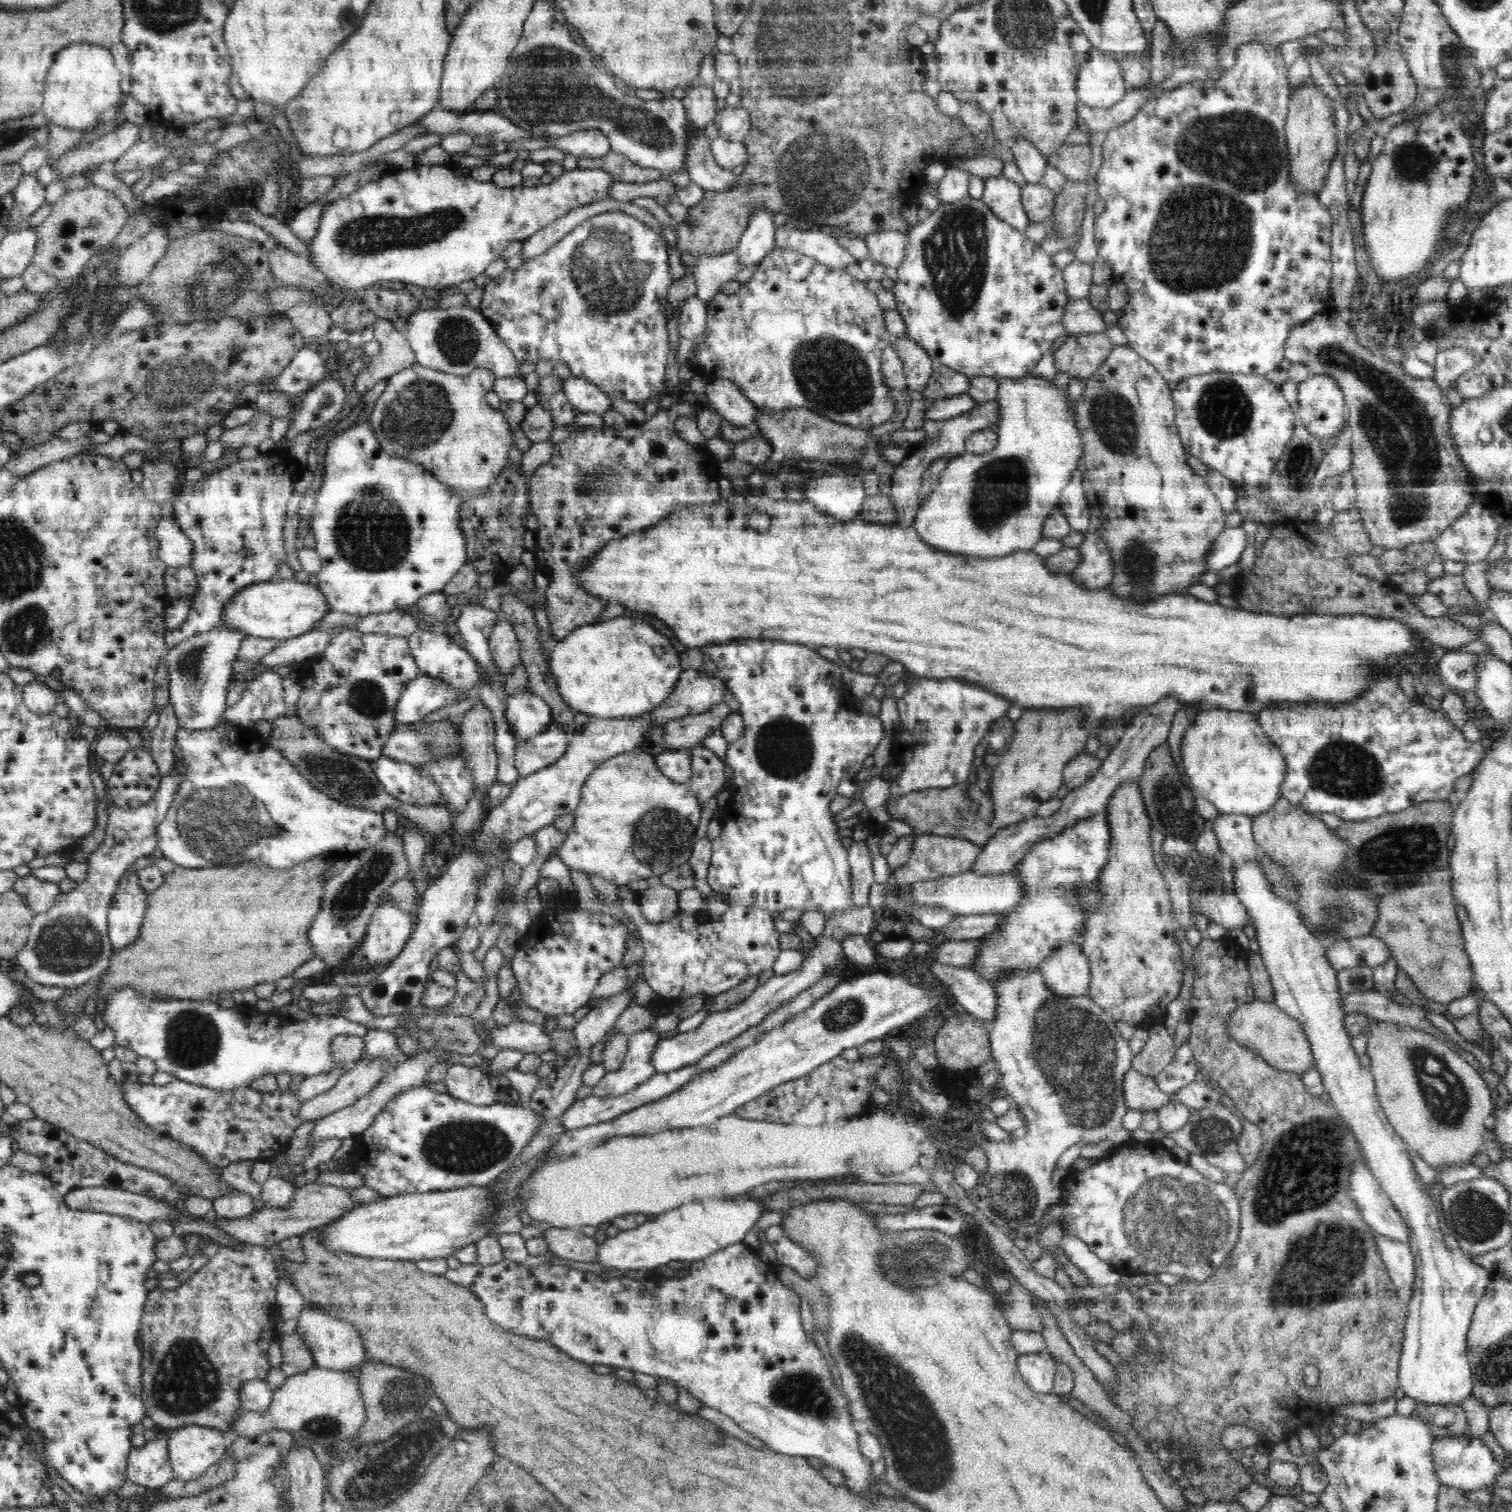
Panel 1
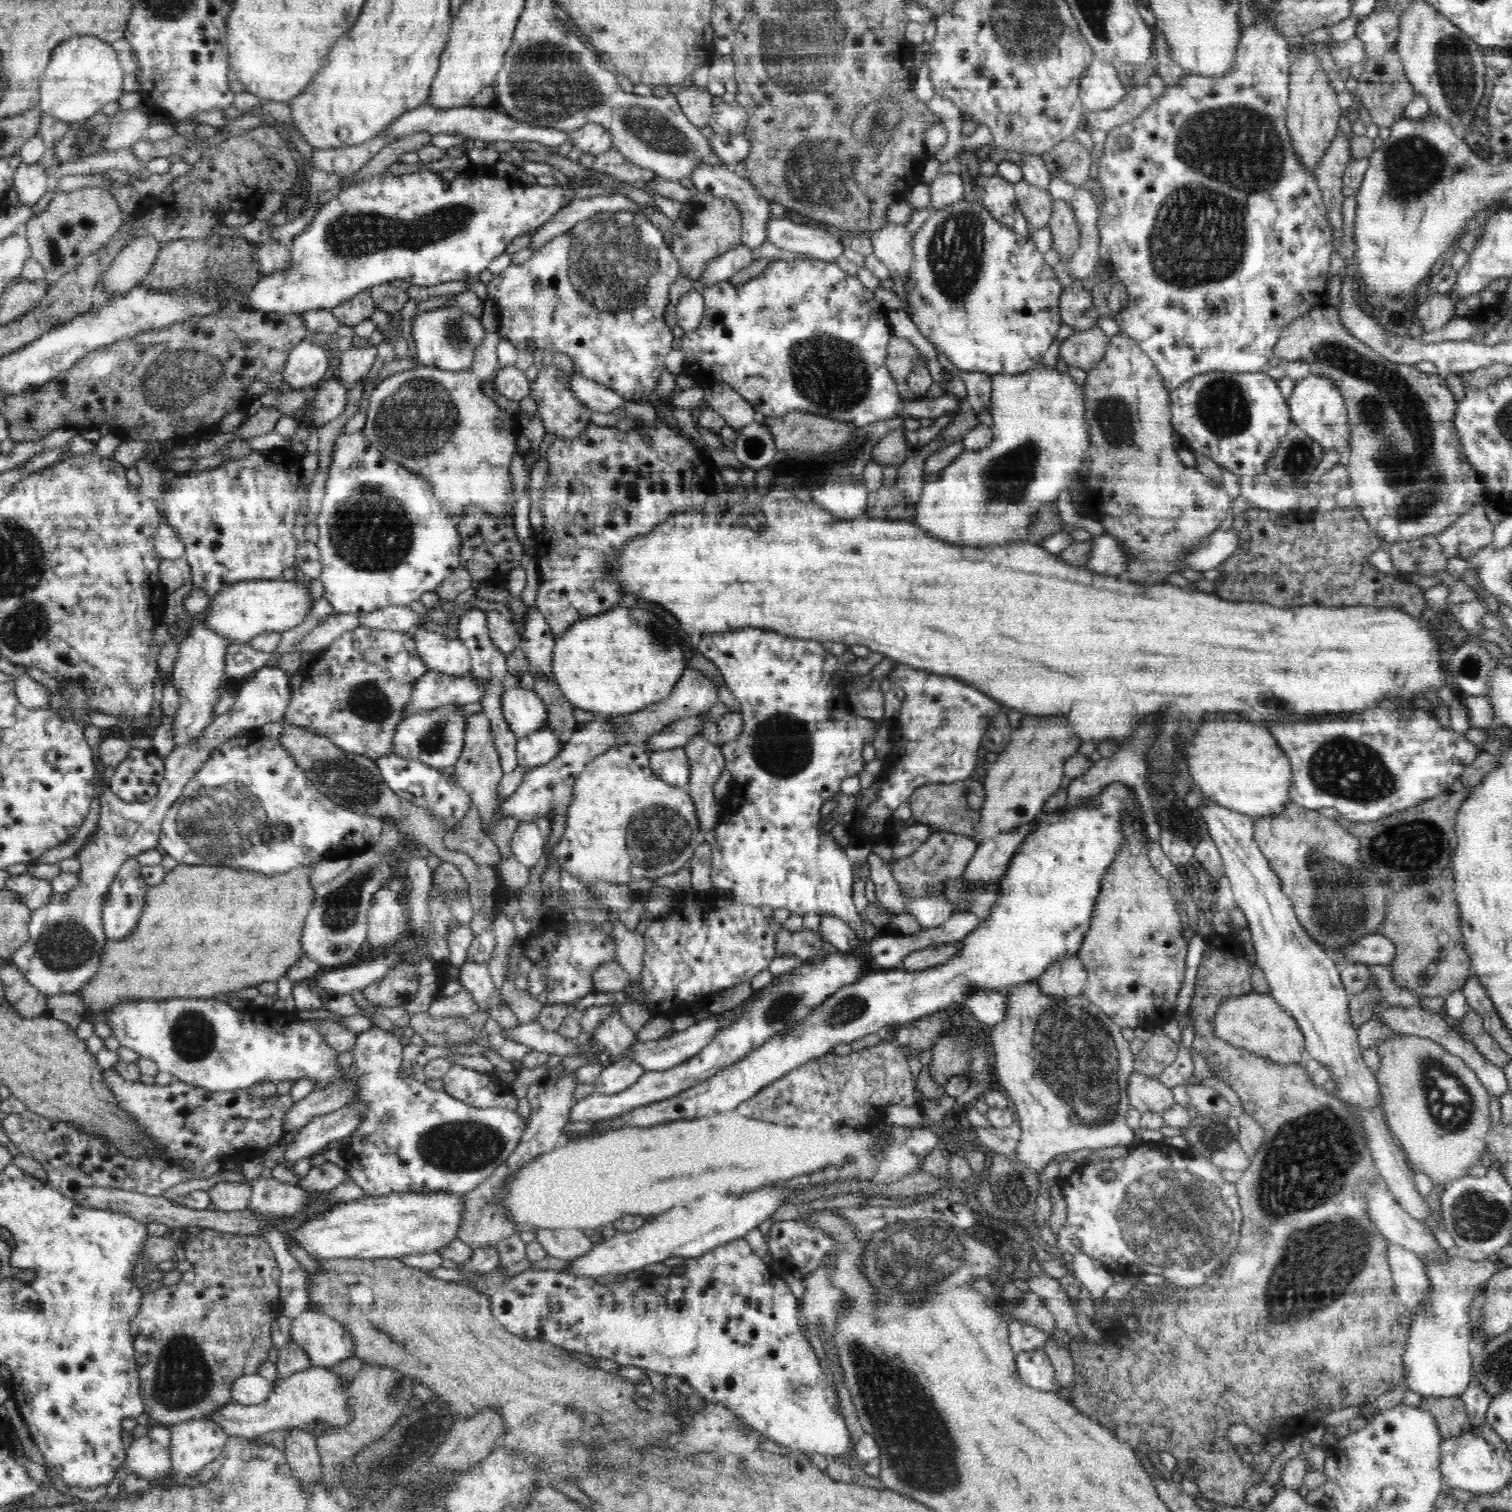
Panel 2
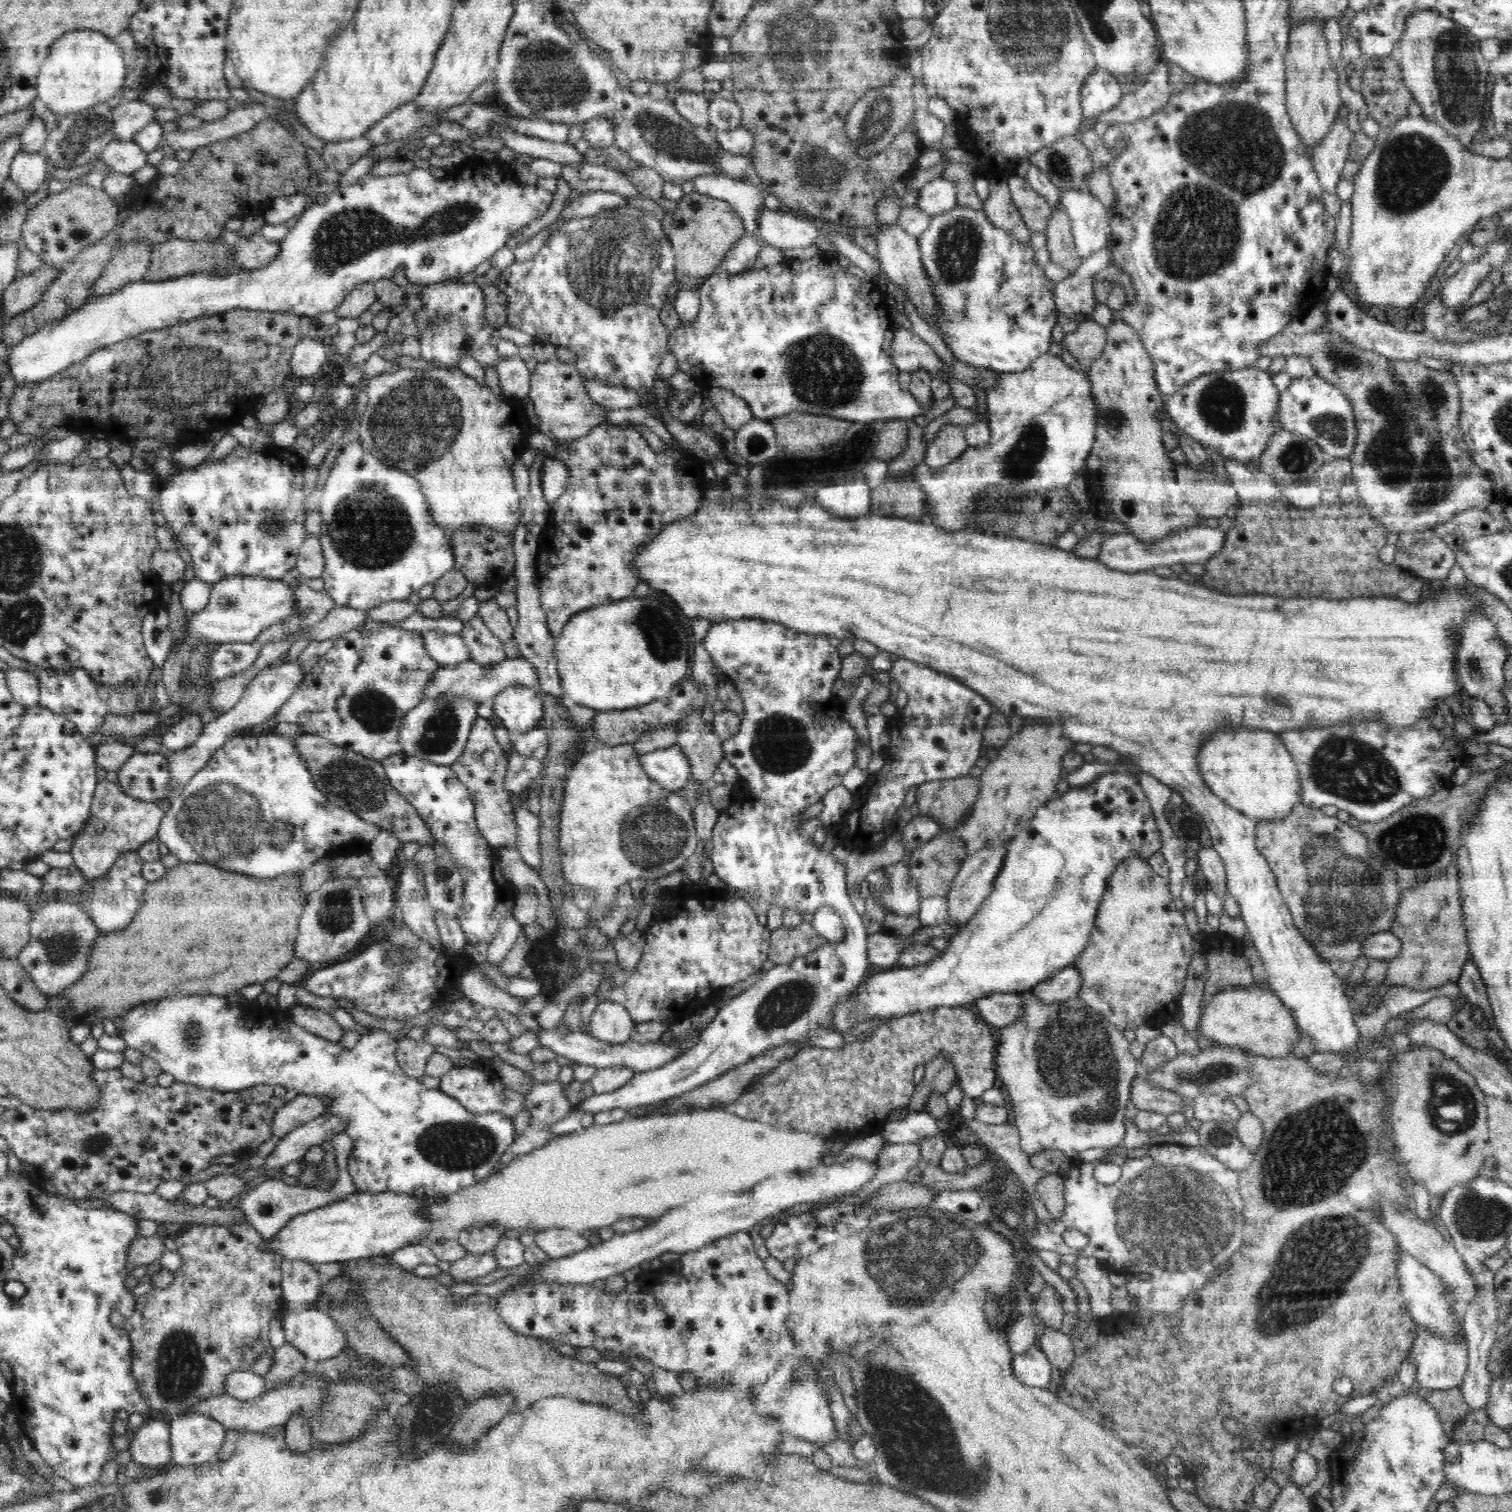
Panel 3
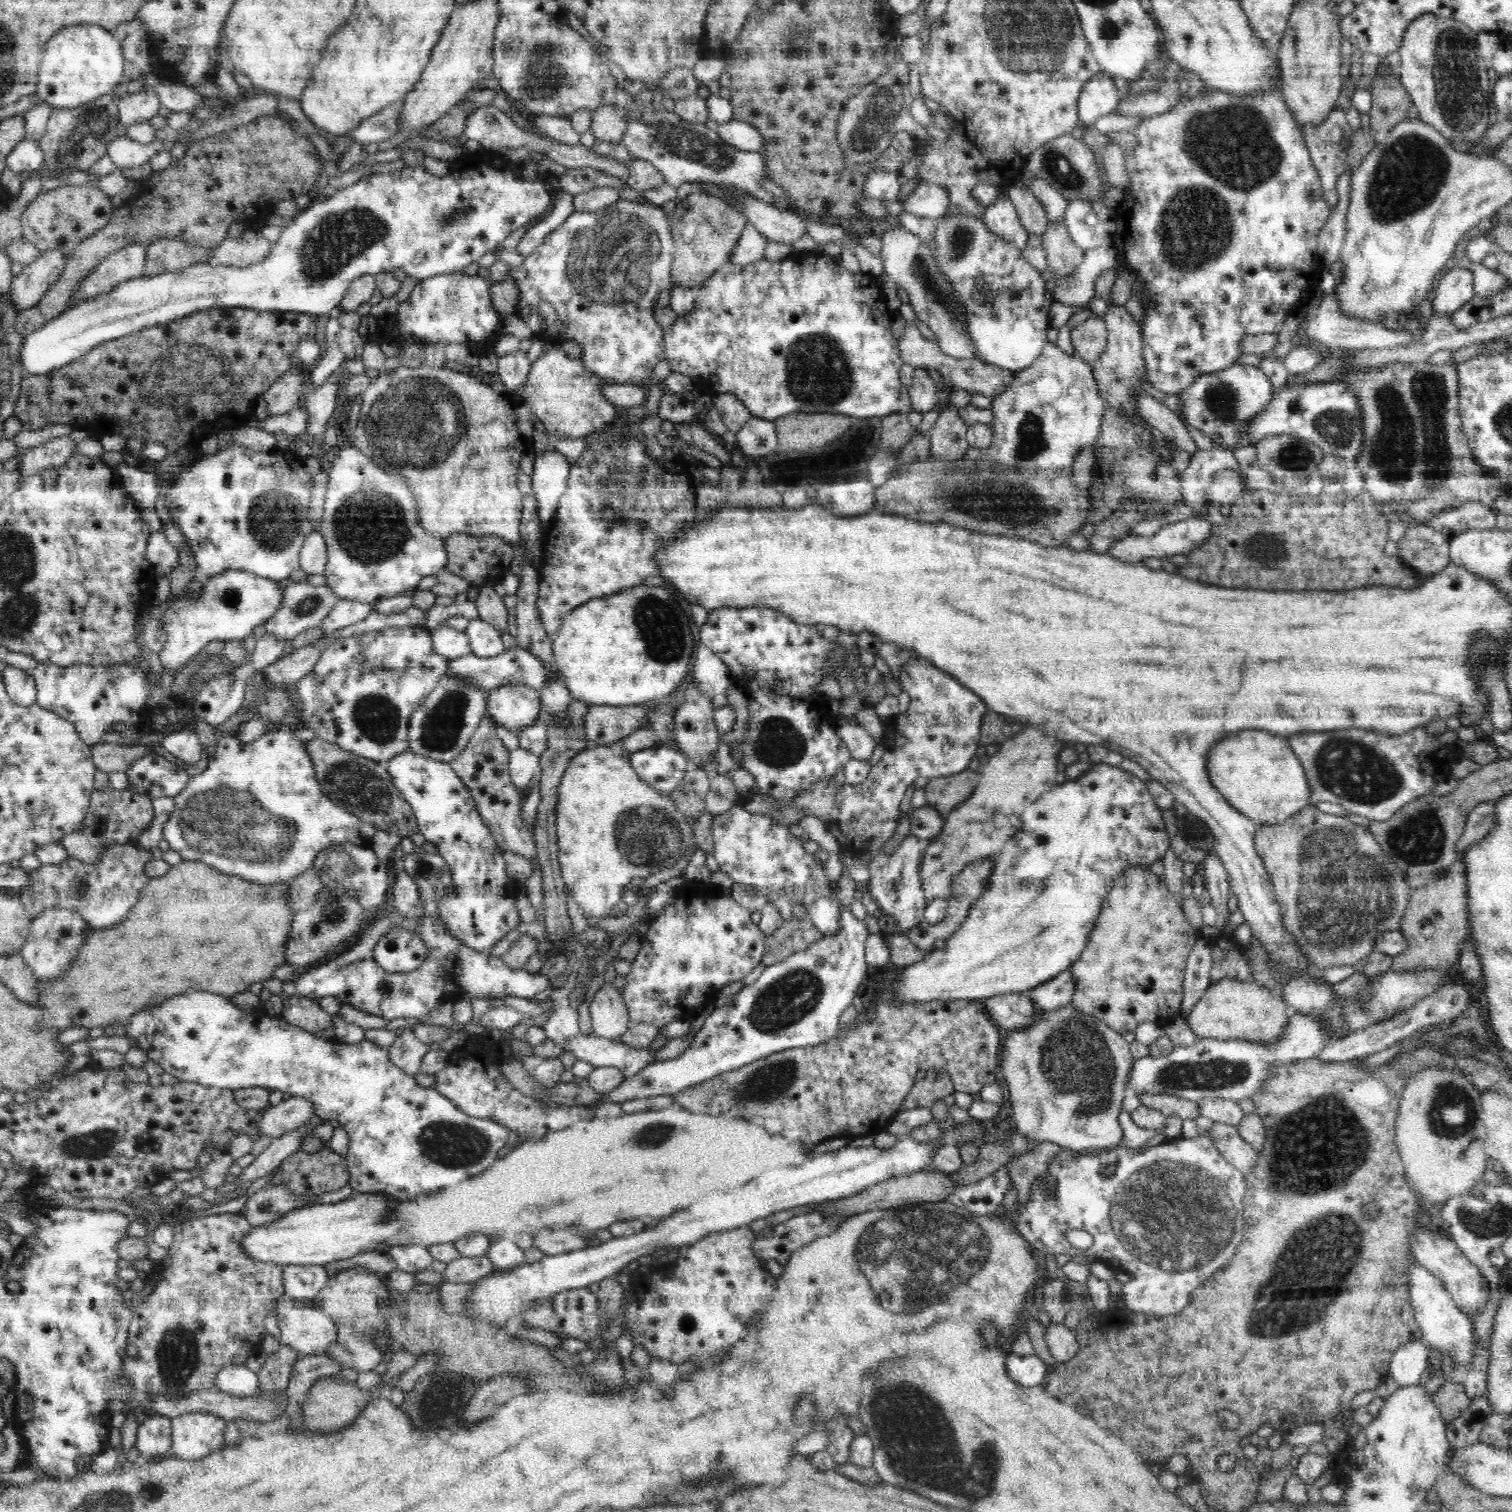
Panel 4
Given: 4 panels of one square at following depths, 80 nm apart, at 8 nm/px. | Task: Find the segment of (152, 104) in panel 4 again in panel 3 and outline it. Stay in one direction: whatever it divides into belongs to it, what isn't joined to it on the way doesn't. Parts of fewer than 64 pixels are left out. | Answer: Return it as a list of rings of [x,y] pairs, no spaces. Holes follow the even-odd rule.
[[[144,100],[121,102],[116,108],[112,109],[115,138],[134,141],[136,132],[155,120],[154,112],[156,112],[156,109]]]

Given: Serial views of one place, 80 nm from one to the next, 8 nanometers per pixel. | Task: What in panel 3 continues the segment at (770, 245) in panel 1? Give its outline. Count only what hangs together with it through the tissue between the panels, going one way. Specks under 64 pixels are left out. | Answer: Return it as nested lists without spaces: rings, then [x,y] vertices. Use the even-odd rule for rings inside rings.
[[[702,174],[693,179],[695,190],[730,205],[739,214],[746,234],[758,237],[758,215],[764,206],[765,192],[752,182],[736,180],[723,174]]]

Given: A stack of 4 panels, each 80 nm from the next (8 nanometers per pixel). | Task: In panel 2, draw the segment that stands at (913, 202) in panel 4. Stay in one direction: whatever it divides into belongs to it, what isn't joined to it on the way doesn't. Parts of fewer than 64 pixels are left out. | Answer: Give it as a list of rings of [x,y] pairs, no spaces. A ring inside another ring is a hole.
[[[960,173],[938,175],[930,184],[929,210],[942,210],[963,198],[963,177]]]

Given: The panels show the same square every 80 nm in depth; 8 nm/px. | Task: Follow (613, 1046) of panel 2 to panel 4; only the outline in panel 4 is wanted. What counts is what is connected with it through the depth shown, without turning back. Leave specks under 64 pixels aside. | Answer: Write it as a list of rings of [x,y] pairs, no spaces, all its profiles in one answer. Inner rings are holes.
[[[604,984],[593,997],[589,1011],[597,1037],[617,1040],[630,1028],[628,1009],[614,986]]]

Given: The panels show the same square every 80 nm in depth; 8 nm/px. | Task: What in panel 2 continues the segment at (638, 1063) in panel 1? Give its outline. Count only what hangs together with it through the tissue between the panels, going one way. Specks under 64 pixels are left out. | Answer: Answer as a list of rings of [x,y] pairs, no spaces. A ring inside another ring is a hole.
[[[622,1058],[605,1066],[594,1080],[594,1092],[598,1094],[616,1094],[626,1090],[646,1072],[641,1066],[636,1065],[632,1059]]]

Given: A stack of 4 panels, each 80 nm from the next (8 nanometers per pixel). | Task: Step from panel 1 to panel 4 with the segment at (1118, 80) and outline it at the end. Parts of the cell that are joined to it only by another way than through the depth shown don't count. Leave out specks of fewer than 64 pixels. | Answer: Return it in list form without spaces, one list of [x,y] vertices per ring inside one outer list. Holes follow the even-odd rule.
[[[1096,74],[1084,87],[1077,107],[1081,126],[1094,125],[1098,118],[1113,112],[1121,102],[1116,82],[1110,74]]]

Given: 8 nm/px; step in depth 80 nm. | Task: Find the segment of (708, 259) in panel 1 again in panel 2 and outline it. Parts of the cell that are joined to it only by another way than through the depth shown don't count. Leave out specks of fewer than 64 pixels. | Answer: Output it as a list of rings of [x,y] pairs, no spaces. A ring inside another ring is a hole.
[[[740,243],[716,257],[701,272],[700,288],[703,291],[708,285],[729,279],[754,262],[754,252],[750,247]]]

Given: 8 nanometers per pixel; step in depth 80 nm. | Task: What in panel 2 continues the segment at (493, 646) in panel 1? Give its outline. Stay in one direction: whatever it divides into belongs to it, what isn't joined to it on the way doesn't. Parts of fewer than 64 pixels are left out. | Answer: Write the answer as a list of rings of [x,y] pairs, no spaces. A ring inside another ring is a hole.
[[[485,611],[490,639],[504,656],[519,648],[519,635],[514,622],[508,614],[498,611]]]

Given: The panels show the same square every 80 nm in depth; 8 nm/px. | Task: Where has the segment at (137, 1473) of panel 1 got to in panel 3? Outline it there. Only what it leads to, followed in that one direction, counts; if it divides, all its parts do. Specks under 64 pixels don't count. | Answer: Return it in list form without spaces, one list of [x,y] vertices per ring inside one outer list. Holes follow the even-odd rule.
[[[147,1416],[147,1421],[133,1435],[129,1444],[131,1460],[143,1468],[166,1468],[171,1463],[171,1431],[168,1419]]]

